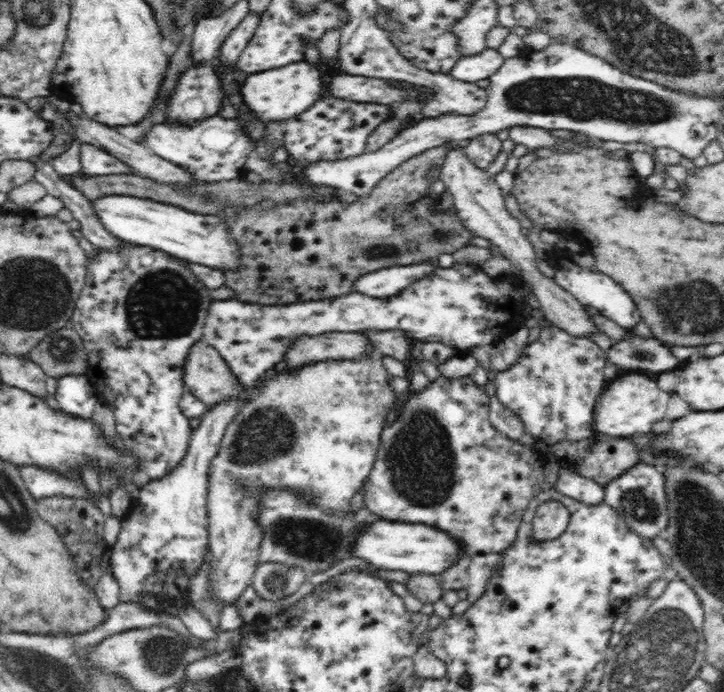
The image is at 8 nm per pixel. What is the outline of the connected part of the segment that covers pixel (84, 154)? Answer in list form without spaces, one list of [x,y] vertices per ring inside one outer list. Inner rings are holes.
[[[83,143],[80,146],[81,174],[85,176],[104,176],[126,174],[127,166],[109,152],[96,149],[93,144]]]

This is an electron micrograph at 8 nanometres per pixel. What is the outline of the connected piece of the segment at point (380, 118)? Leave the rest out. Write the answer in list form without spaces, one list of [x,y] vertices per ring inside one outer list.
[[[328,95],[328,98],[316,102],[316,106],[312,106],[306,114],[300,114],[298,118],[286,122],[283,146],[291,158],[303,165],[314,164],[318,160],[334,162],[360,156],[366,150],[368,136],[376,130],[376,126],[392,116],[392,109],[388,105],[354,102]]]

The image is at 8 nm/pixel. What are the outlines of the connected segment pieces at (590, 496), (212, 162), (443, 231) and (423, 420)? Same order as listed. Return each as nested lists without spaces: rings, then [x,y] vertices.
[[[562,463],[556,484],[558,491],[578,502],[600,504],[604,501],[603,486],[600,486],[595,480],[578,475],[570,468],[565,468],[565,463]]]
[[[219,115],[204,118],[190,126],[167,122],[151,125],[142,138],[154,154],[190,171],[198,180],[207,182],[242,179],[248,172],[246,158],[255,148],[243,126],[235,119],[228,120]]]
[[[441,145],[424,150],[410,160],[402,162],[372,188],[372,193],[364,199],[345,205],[336,196],[330,201],[318,199],[297,199],[294,203],[276,204],[275,209],[256,211],[258,206],[242,207],[234,218],[225,218],[230,235],[238,243],[240,268],[224,272],[225,285],[230,287],[236,298],[245,303],[261,305],[294,304],[320,299],[333,299],[350,294],[354,281],[362,275],[392,266],[408,266],[420,263],[424,258],[452,254],[468,245],[473,238],[457,218],[454,208],[446,212],[435,212],[433,206],[438,196],[429,189],[429,169],[443,163],[447,146]]]
[[[442,375],[439,379],[430,382],[424,391],[409,393],[410,397],[407,402],[404,402],[402,410],[399,408],[396,410],[395,420],[384,428],[374,470],[371,471],[370,478],[364,482],[364,486],[360,486],[360,488],[364,488],[364,504],[368,510],[379,514],[382,519],[432,526],[457,540],[462,545],[462,554],[460,554],[460,558],[454,560],[454,564],[450,568],[446,568],[442,574],[437,575],[438,581],[442,583],[442,587],[446,591],[466,590],[468,602],[472,605],[484,594],[488,580],[494,574],[498,574],[498,568],[502,564],[502,552],[516,543],[520,520],[529,510],[531,500],[546,489],[543,474],[545,456],[538,454],[530,445],[522,445],[518,440],[511,440],[492,427],[489,420],[489,396],[486,395],[483,387],[478,387],[474,383],[471,376],[448,379]]]

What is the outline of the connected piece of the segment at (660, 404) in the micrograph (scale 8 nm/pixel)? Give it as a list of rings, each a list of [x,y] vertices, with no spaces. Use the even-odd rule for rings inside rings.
[[[640,372],[617,377],[600,396],[594,414],[594,430],[597,434],[620,437],[633,437],[634,434],[648,434],[656,422],[666,416],[670,396],[658,388],[658,384],[646,376],[638,376]]]

